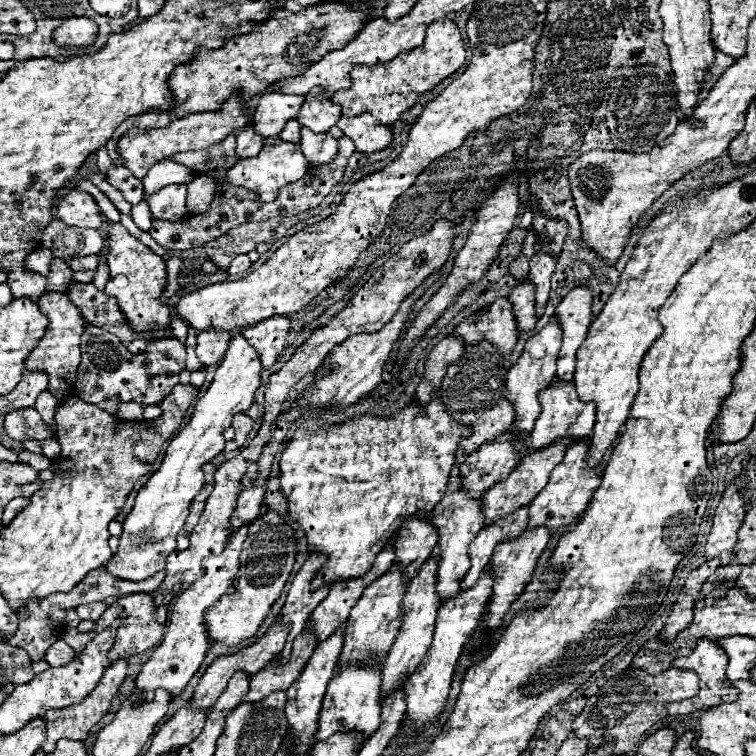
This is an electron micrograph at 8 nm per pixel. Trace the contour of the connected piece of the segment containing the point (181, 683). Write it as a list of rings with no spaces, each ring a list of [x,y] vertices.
[[[246,526],[236,530],[232,534],[228,546],[222,550],[222,554],[208,556],[202,562],[204,576],[200,580],[192,582],[176,598],[176,602],[172,606],[170,620],[166,622],[166,632],[164,632],[162,642],[158,644],[158,648],[154,648],[154,654],[150,656],[148,662],[144,662],[140,674],[136,676],[132,694],[138,694],[140,702],[146,700],[146,698],[152,698],[158,688],[168,690],[170,696],[182,694],[182,690],[186,688],[190,678],[200,668],[200,664],[202,664],[202,660],[204,660],[204,656],[210,648],[210,638],[208,638],[208,630],[206,630],[206,622],[204,622],[204,610],[208,610],[212,604],[216,604],[224,594],[232,594],[232,588],[234,588],[232,580],[238,574],[238,566],[240,566],[238,558],[240,558],[240,550],[242,550],[246,534],[248,534]]]

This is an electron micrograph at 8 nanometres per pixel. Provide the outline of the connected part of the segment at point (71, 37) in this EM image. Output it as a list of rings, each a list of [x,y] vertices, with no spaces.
[[[68,18],[60,28],[54,32],[54,40],[62,48],[71,46],[85,48],[90,46],[96,38],[96,22],[88,18]]]

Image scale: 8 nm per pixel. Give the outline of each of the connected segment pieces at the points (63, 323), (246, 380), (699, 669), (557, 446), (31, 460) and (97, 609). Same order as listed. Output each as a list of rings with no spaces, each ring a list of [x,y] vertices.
[[[44,292],[44,296],[40,296],[40,300],[38,300],[38,306],[50,322],[48,322],[48,330],[40,338],[40,344],[36,344],[32,354],[26,358],[26,368],[28,370],[44,370],[50,376],[48,390],[62,404],[68,396],[72,396],[76,368],[80,364],[80,336],[84,330],[84,322],[82,322],[80,310],[76,306],[72,306],[72,302],[66,298],[66,294]]]
[[[236,332],[230,340],[224,360],[214,372],[210,388],[198,400],[190,422],[184,430],[180,430],[180,434],[172,438],[166,448],[162,466],[138,490],[134,508],[124,520],[124,532],[120,536],[118,552],[106,564],[106,570],[112,576],[122,580],[144,580],[166,568],[166,558],[176,550],[176,536],[184,526],[188,506],[204,486],[202,464],[210,462],[224,450],[224,430],[230,426],[232,416],[238,412],[246,412],[252,406],[254,394],[262,384],[260,372],[260,354],[256,354],[250,342]]]
[[[700,638],[690,656],[676,658],[676,662],[672,662],[674,668],[692,670],[700,676],[700,690],[688,700],[690,706],[706,710],[736,700],[738,690],[726,678],[726,664],[728,656],[724,656],[724,650],[708,638]]]
[[[560,438],[556,442],[552,442],[552,446],[546,446],[544,450],[536,450],[534,454],[528,454],[520,460],[520,464],[512,470],[512,474],[508,474],[508,478],[504,478],[504,482],[496,482],[496,486],[492,486],[492,490],[488,490],[488,494],[484,494],[484,514],[486,514],[486,522],[494,522],[500,516],[506,516],[510,512],[514,512],[520,506],[526,506],[528,502],[532,502],[538,492],[548,484],[548,476],[552,472],[552,468],[564,458],[564,452],[568,448],[568,438]]]
[[[22,450],[18,452],[18,462],[22,464],[28,464],[30,468],[34,470],[46,470],[50,466],[50,460],[44,456],[44,454],[34,454],[34,452],[28,452],[28,450]]]
[[[92,602],[92,604],[84,604],[84,606],[78,606],[76,612],[80,616],[80,620],[92,620],[92,622],[98,622],[100,616],[106,612],[106,602]]]

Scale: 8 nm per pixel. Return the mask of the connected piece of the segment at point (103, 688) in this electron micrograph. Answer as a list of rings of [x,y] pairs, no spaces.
[[[118,658],[116,662],[112,662],[106,670],[104,670],[104,676],[102,680],[98,682],[98,686],[76,706],[66,706],[66,708],[60,708],[60,710],[50,710],[48,714],[44,714],[46,718],[46,724],[48,724],[48,738],[46,742],[42,744],[42,750],[44,752],[52,752],[54,750],[54,744],[60,740],[60,738],[70,738],[70,740],[86,740],[90,728],[100,722],[100,718],[108,712],[110,708],[110,702],[118,690],[118,686],[122,684],[122,680],[126,678],[126,658]]]

